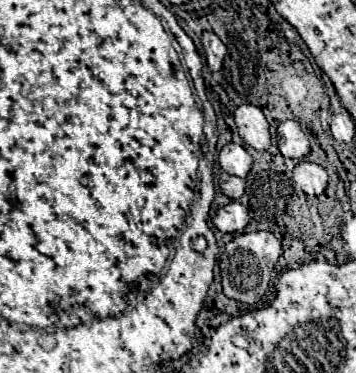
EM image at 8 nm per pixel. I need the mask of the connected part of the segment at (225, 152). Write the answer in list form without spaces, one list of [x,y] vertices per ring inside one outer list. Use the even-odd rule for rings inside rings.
[[[229,143],[221,149],[219,153],[219,165],[225,173],[235,175],[235,177],[247,177],[249,169],[251,169],[251,155],[245,151],[245,147],[237,145],[237,143]]]

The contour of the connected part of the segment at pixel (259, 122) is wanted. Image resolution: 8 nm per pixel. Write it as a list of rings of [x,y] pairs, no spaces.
[[[251,103],[237,107],[235,123],[237,123],[239,137],[243,139],[243,143],[251,145],[257,151],[263,151],[271,145],[269,123],[267,123],[267,119],[259,107],[255,107]]]

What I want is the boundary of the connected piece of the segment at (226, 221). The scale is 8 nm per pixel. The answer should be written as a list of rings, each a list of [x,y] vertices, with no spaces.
[[[231,201],[217,211],[213,223],[221,233],[241,233],[249,223],[249,211],[239,201]]]

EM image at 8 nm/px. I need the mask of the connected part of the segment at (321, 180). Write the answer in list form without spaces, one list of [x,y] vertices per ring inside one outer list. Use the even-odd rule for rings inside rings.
[[[301,161],[293,169],[293,183],[303,185],[303,191],[309,197],[321,195],[327,187],[327,171],[311,161]]]

